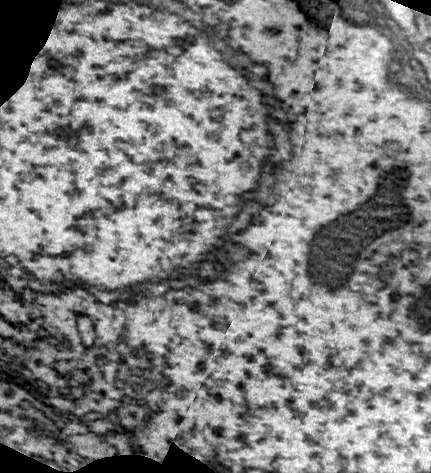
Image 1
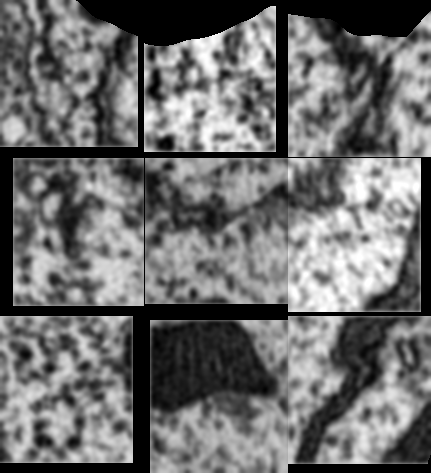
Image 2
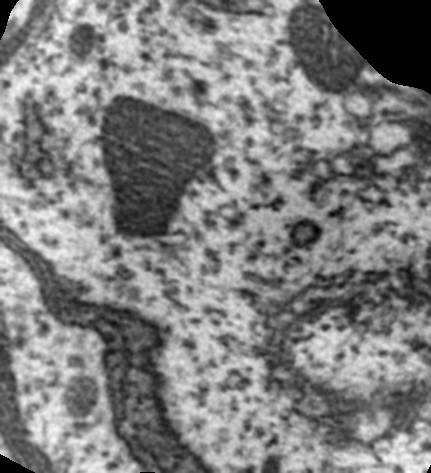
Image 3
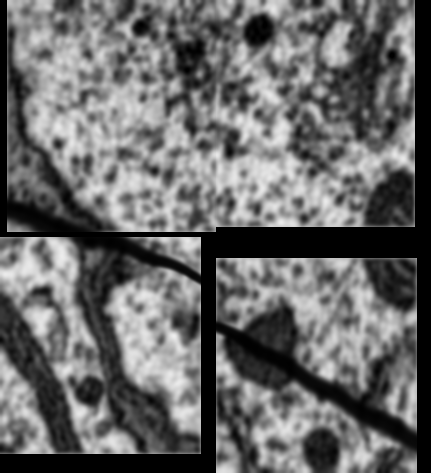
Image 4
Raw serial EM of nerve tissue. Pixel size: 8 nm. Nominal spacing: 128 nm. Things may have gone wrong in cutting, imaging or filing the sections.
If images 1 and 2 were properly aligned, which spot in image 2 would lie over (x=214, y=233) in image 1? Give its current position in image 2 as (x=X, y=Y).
(x=192, y=240)

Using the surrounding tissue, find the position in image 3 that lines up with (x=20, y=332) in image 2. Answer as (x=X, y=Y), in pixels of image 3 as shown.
(x=252, y=88)

